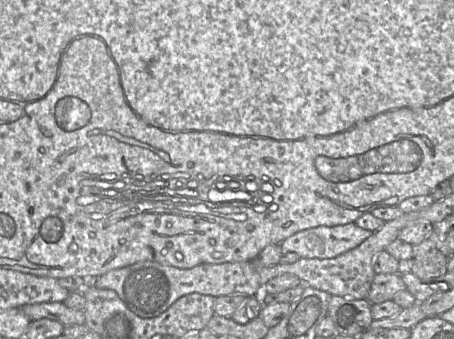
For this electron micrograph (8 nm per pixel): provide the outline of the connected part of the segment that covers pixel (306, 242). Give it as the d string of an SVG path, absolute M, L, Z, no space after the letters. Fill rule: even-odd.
M354 222L337 226L318 226L294 233L280 243L282 255L295 252L300 258L333 258L369 238L373 232Z

